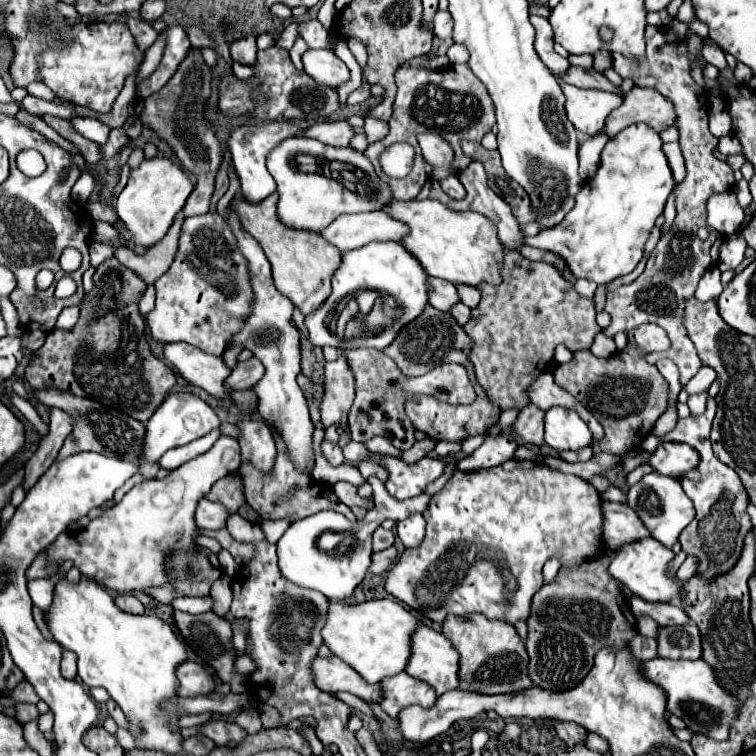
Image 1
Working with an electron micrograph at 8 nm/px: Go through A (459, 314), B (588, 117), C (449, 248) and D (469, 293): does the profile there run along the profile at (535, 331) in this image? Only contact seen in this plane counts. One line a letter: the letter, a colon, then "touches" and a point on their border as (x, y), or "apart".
A: touches (469, 319)
B: apart
C: touches (500, 273)
D: touches (480, 298)

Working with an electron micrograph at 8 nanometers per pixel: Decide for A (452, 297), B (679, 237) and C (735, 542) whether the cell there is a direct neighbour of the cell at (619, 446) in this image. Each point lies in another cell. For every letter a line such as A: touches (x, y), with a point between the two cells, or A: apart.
A: apart
B: touches (654, 350)
C: touches (643, 439)

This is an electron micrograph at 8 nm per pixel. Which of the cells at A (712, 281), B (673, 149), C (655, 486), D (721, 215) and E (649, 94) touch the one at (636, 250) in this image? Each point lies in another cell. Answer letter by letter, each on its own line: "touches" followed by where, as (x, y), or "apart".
A: apart
B: touches (668, 163)
C: apart
D: apart
E: touches (634, 124)

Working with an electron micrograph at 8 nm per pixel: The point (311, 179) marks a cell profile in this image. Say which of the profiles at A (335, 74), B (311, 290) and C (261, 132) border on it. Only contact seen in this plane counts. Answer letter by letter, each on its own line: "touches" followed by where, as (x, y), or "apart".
A: apart
B: touches (288, 226)
C: touches (266, 161)

